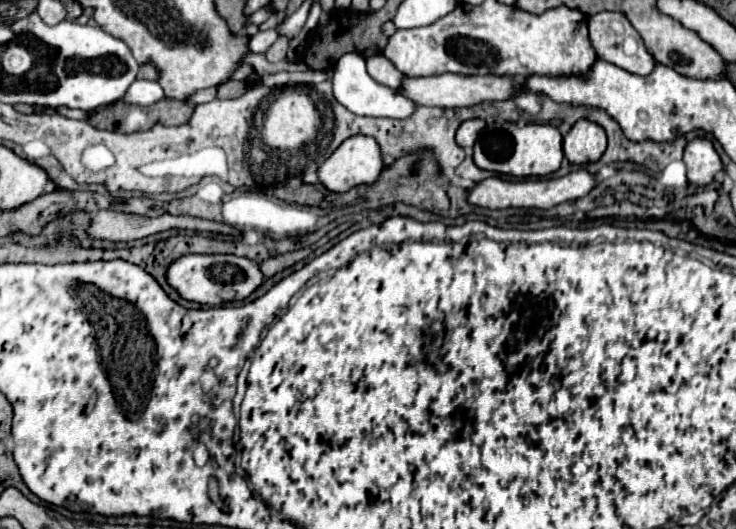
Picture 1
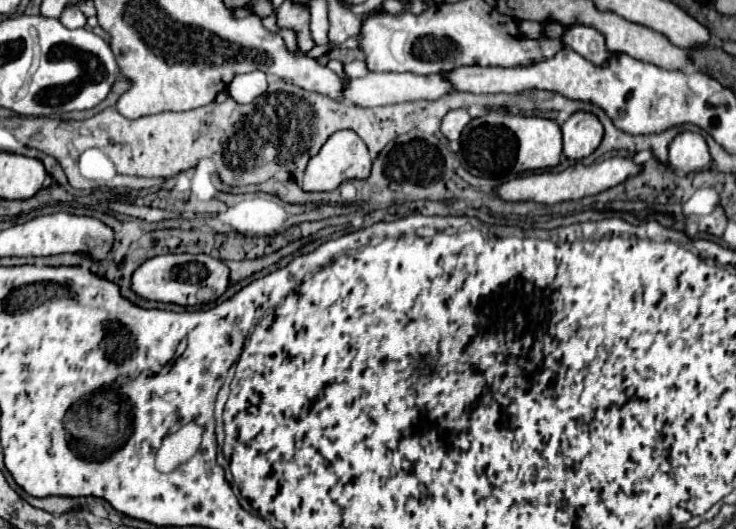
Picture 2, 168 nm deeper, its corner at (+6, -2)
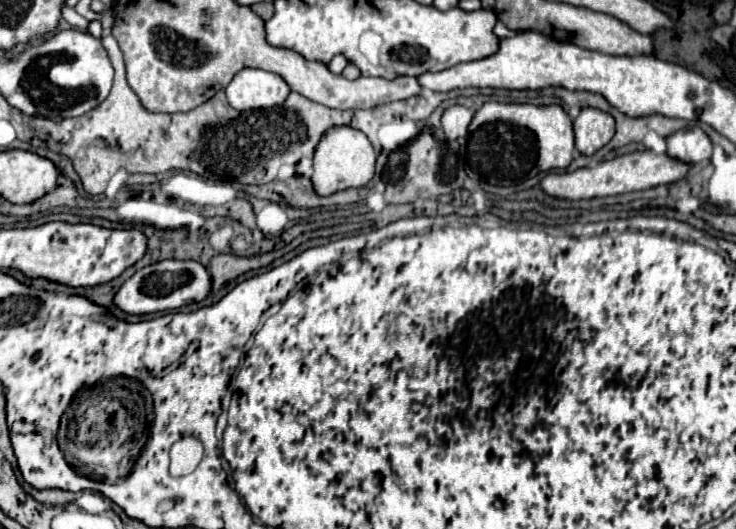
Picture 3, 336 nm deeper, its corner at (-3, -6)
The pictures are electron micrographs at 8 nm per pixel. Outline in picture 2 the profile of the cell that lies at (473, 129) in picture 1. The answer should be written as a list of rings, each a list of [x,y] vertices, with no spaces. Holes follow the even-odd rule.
[[[458,108],[458,110],[450,110],[444,120],[442,120],[442,134],[448,138],[448,140],[458,140],[462,130],[466,128],[466,124],[472,120],[472,116],[464,110],[464,108]]]

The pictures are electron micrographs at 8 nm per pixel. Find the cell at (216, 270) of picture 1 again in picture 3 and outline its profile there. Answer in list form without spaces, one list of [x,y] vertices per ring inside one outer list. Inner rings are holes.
[[[163,260],[151,266],[141,268],[129,280],[121,284],[113,296],[113,304],[125,314],[153,314],[163,310],[173,310],[187,306],[191,302],[201,302],[211,290],[211,276],[205,266],[193,260]]]

